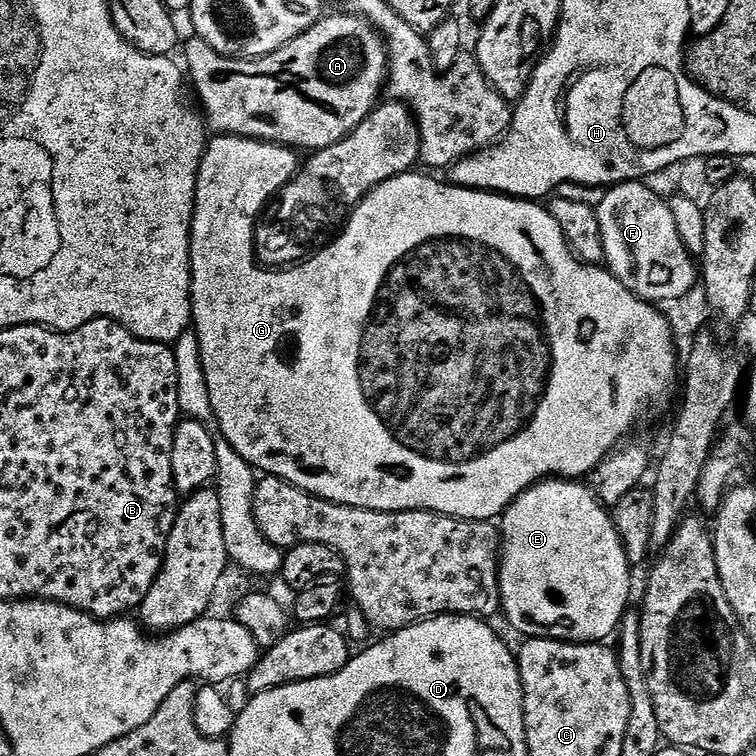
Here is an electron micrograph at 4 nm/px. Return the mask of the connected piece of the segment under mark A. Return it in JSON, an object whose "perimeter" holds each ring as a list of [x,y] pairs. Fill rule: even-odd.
{"perimeter":[[[355,14],[347,15],[325,15],[317,24],[269,56],[223,56],[199,38],[192,38],[188,45],[185,43],[183,63],[186,65],[186,76],[196,87],[207,127],[211,131],[213,128],[216,134],[267,140],[269,144],[283,144],[293,150],[334,146],[334,142],[349,136],[381,99],[382,81],[386,76],[386,45],[380,33],[367,20]]]}

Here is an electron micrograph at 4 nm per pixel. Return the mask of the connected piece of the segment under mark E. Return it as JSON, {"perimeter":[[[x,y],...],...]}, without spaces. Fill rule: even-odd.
{"perimeter":[[[545,478],[528,488],[514,501],[502,517],[502,539],[500,542],[500,607],[510,622],[528,638],[545,640],[568,640],[572,644],[595,644],[607,641],[612,631],[621,627],[629,611],[628,599],[632,596],[632,572],[611,511],[600,503],[587,483],[576,478]]]}

